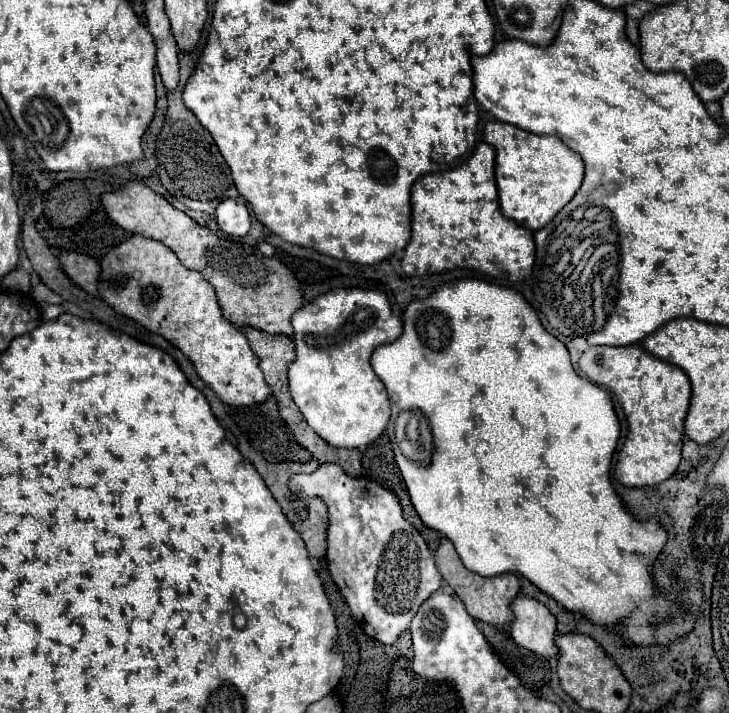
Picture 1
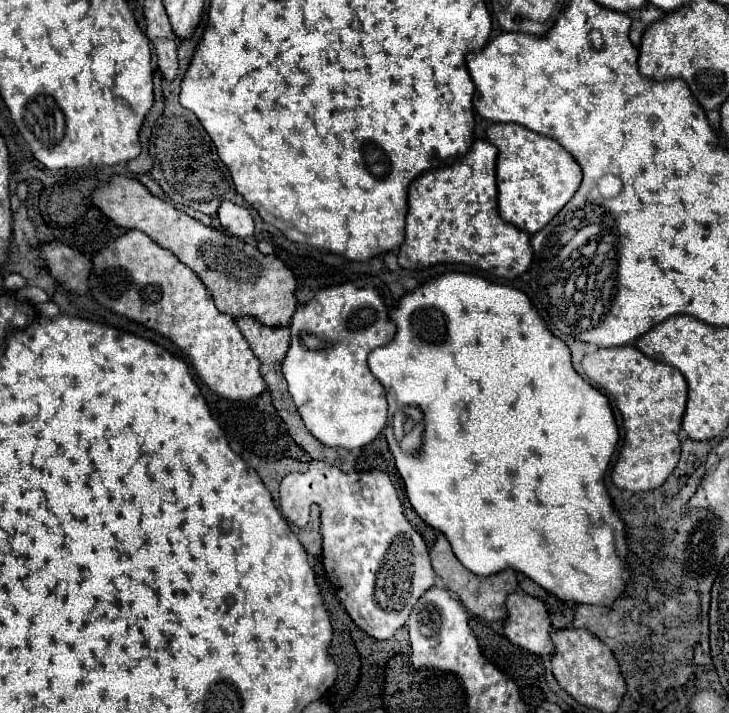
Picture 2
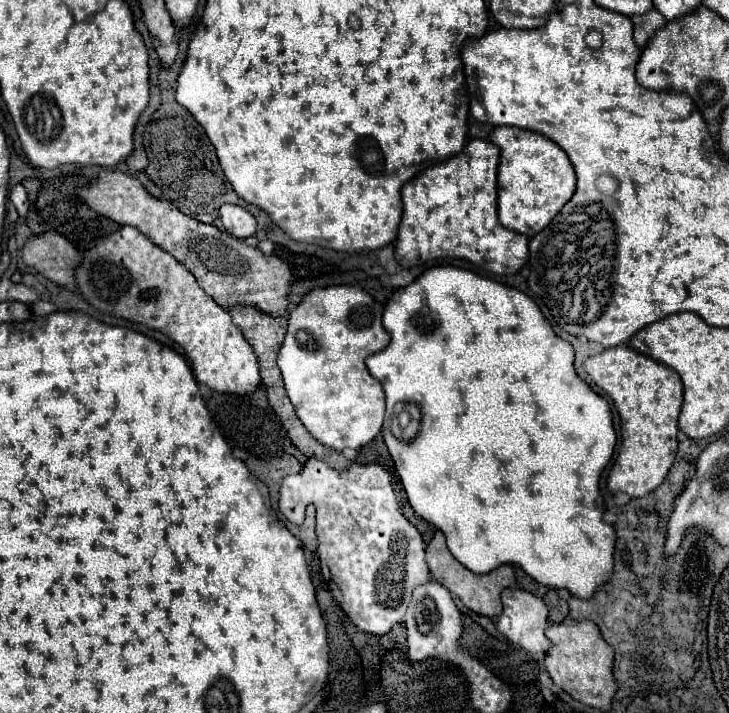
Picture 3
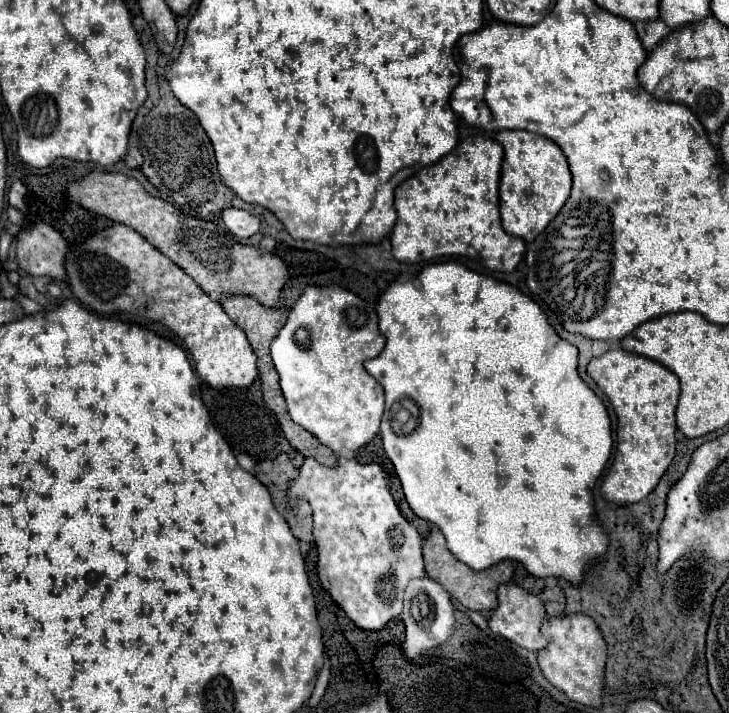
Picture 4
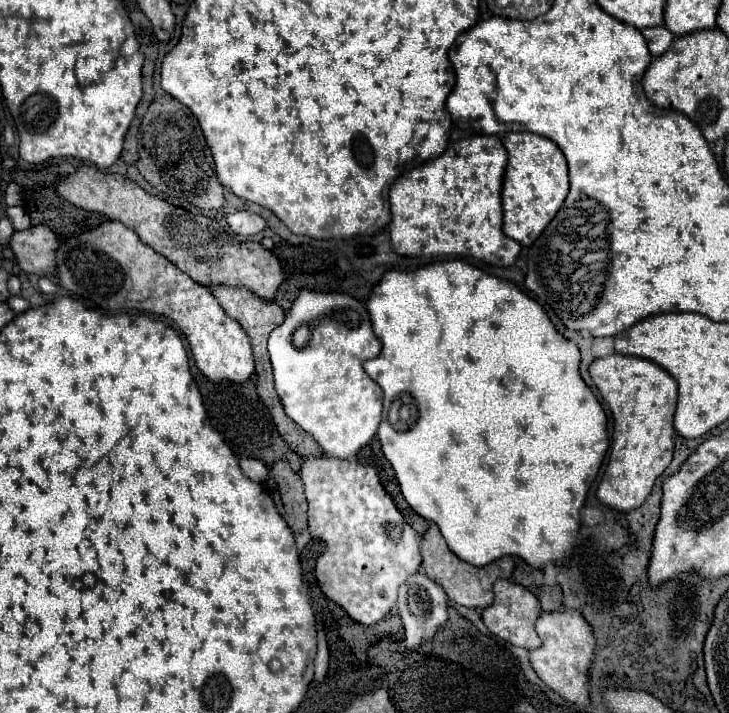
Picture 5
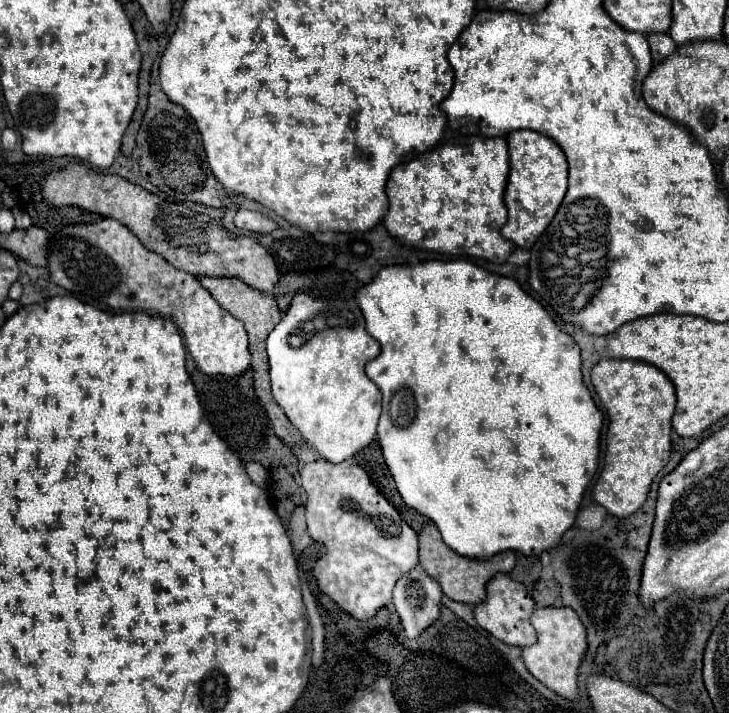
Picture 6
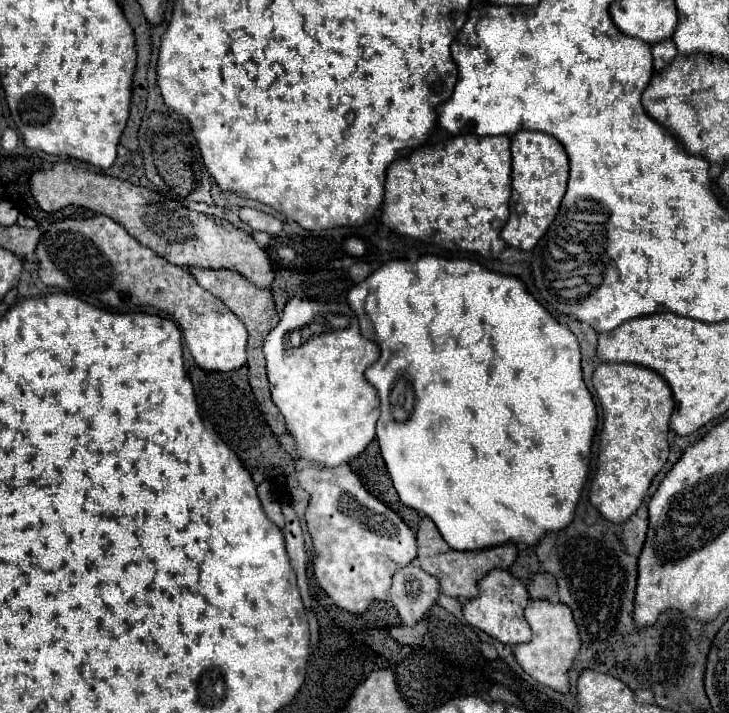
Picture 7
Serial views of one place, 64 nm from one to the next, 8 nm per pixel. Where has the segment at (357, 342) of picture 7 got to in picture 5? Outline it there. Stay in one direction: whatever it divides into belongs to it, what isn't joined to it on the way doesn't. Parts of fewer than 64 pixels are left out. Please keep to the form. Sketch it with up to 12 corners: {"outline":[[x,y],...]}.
{"outline":[[372,290],[300,292],[268,340],[286,414],[328,458],[370,444]]}

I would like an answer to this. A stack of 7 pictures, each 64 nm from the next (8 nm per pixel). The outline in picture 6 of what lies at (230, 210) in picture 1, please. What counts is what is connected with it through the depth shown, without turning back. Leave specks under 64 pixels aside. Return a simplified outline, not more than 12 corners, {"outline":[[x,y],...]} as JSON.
{"outline":[[238,210],[234,226],[240,230],[268,234],[278,228],[268,216]]}

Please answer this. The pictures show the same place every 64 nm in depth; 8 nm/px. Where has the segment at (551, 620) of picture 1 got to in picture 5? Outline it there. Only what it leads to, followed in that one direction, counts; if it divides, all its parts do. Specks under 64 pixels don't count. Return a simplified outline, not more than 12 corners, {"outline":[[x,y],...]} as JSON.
{"outline":[[510,580],[494,584],[482,610],[492,634],[532,650],[540,602]]}

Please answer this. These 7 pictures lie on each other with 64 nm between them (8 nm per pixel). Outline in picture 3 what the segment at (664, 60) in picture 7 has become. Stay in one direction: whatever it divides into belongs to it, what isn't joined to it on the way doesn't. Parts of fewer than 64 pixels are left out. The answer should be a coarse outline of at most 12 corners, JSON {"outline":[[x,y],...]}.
{"outline":[[656,10],[632,16],[634,42],[644,48],[658,28],[666,24]]}

